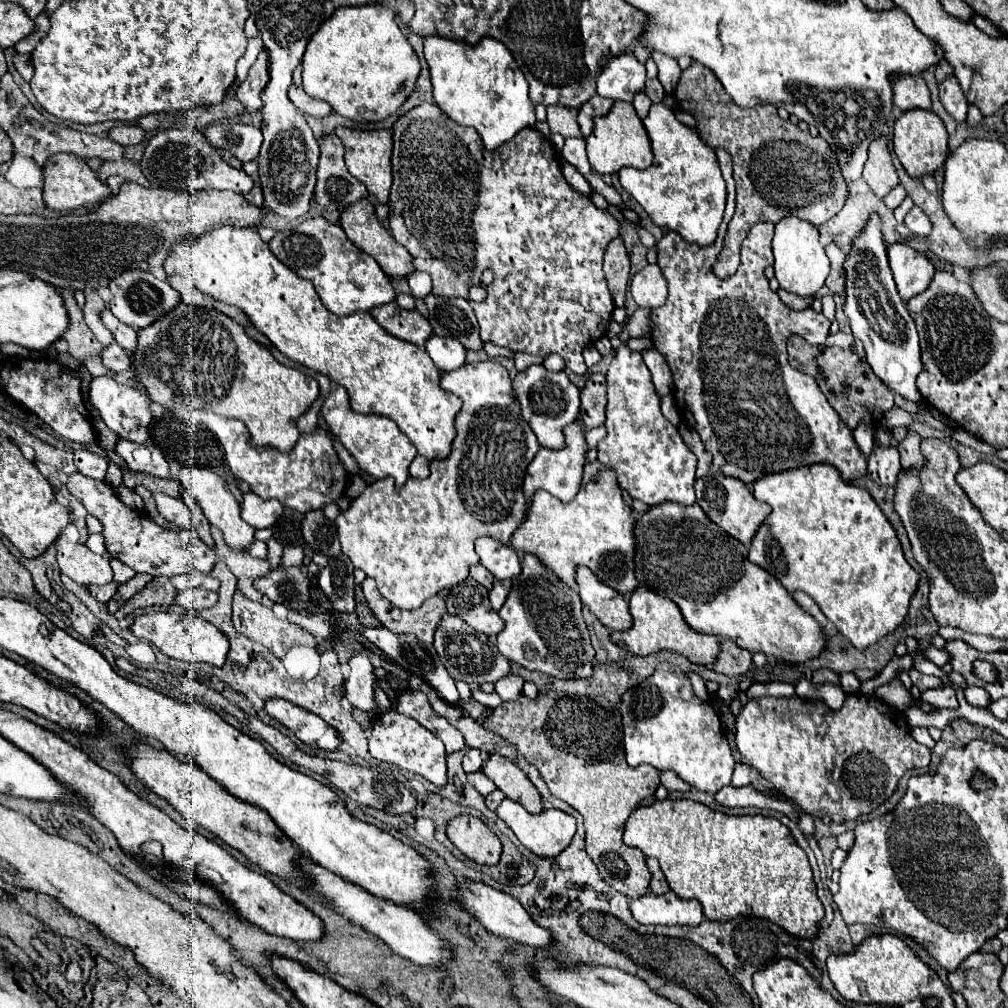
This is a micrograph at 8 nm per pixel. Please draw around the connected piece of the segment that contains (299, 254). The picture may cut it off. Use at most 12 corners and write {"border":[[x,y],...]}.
{"border":[[314,216],[270,240],[336,316],[394,300],[340,224]]}

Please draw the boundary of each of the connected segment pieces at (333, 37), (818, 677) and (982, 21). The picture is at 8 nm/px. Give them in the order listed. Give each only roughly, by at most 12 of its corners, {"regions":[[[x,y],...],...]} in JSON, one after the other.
{"regions":[[[382,4],[338,8],[302,88],[354,122],[412,94],[420,64]],[[828,668],[814,670],[812,686],[836,684],[840,676]],[[978,14],[972,18],[980,30],[988,36],[1000,36],[1000,32],[990,20]]]}

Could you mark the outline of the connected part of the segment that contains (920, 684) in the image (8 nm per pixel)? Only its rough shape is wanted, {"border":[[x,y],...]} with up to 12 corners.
{"border":[[908,670],[912,684],[920,692],[942,688],[942,680],[926,676],[918,670]]}

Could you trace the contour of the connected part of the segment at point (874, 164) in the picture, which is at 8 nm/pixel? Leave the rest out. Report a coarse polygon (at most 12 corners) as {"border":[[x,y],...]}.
{"border":[[874,140],[864,180],[878,198],[898,184],[888,144]]}

